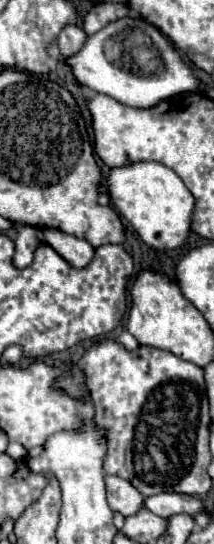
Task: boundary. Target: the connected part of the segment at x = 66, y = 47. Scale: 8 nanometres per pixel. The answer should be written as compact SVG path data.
M78 25L64 27L58 35L58 47L60 47L62 57L68 57L68 55L76 53L82 47L84 41L86 41L86 33Z

